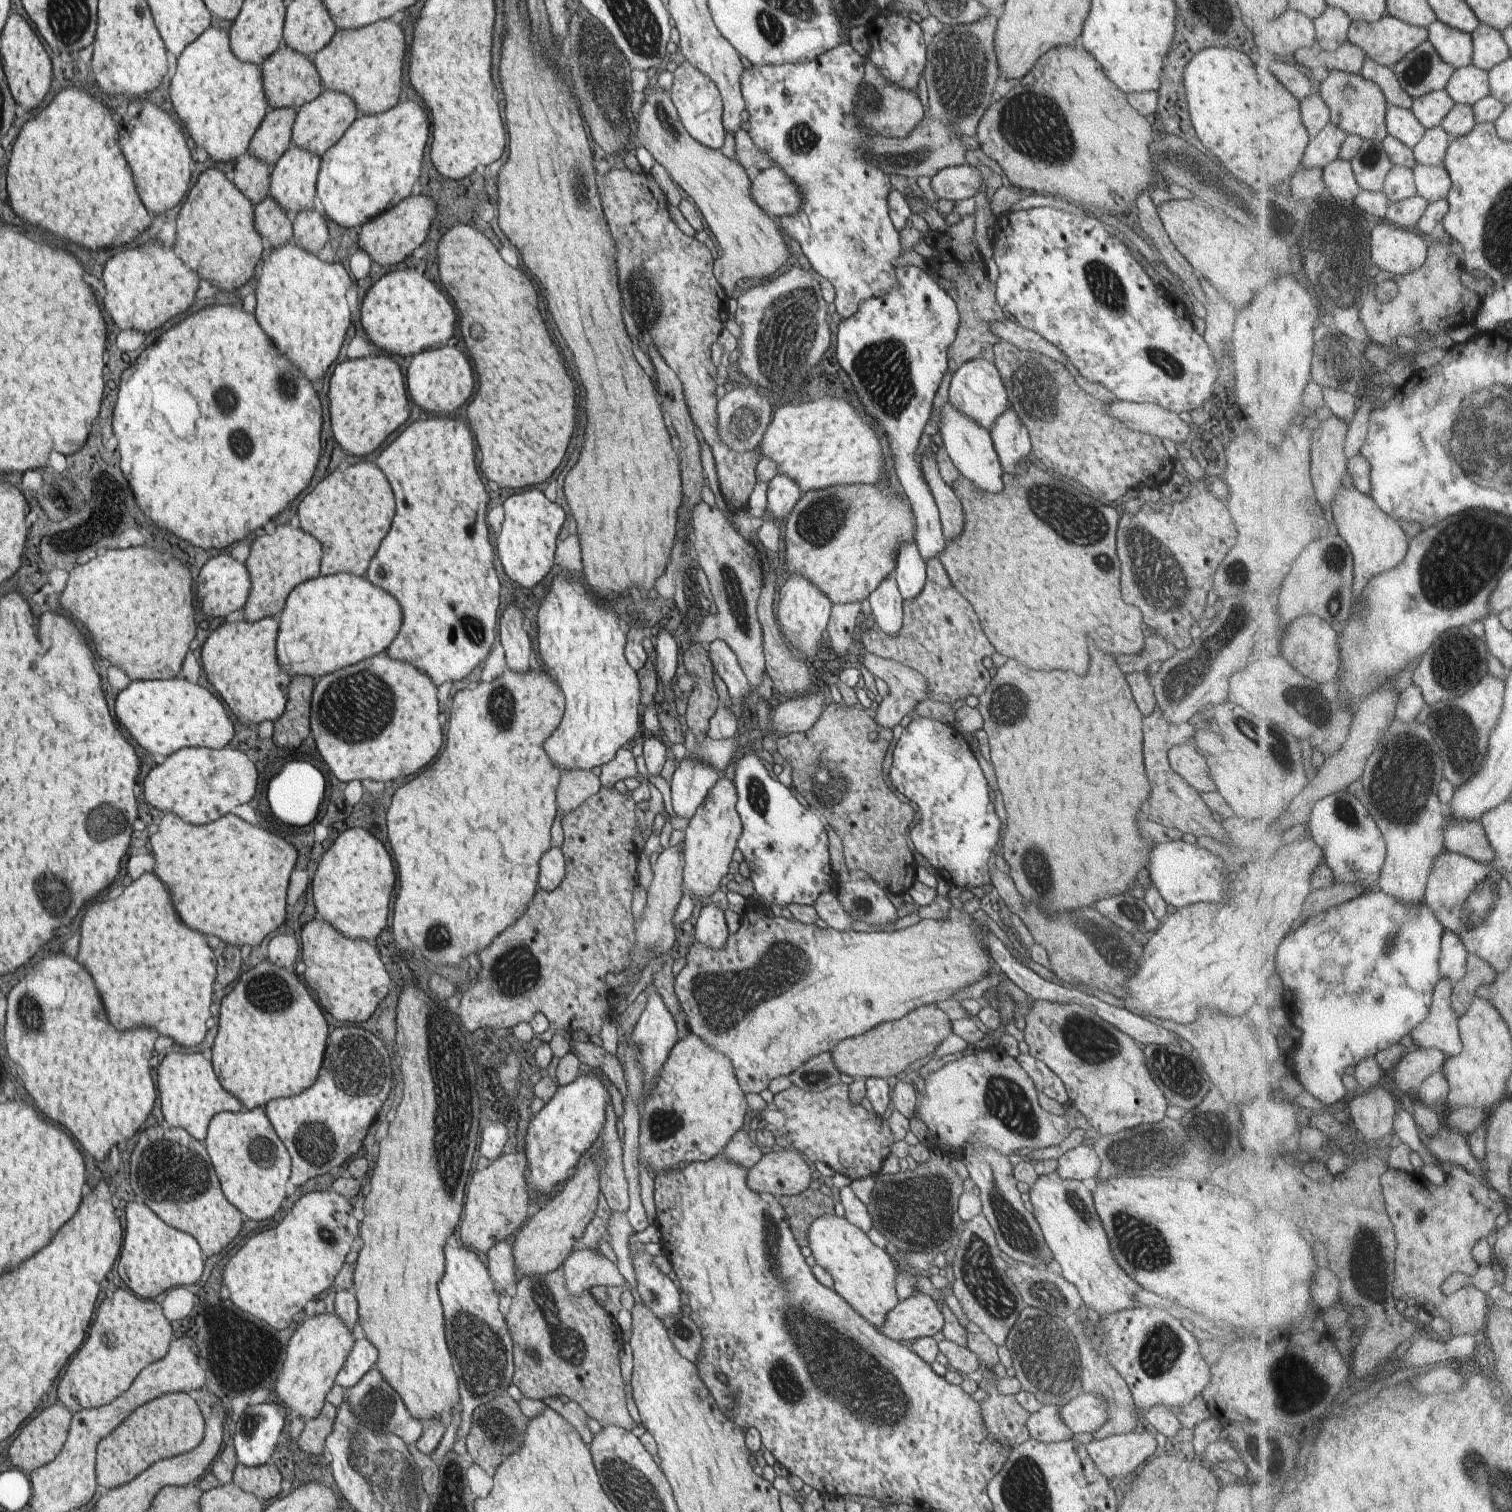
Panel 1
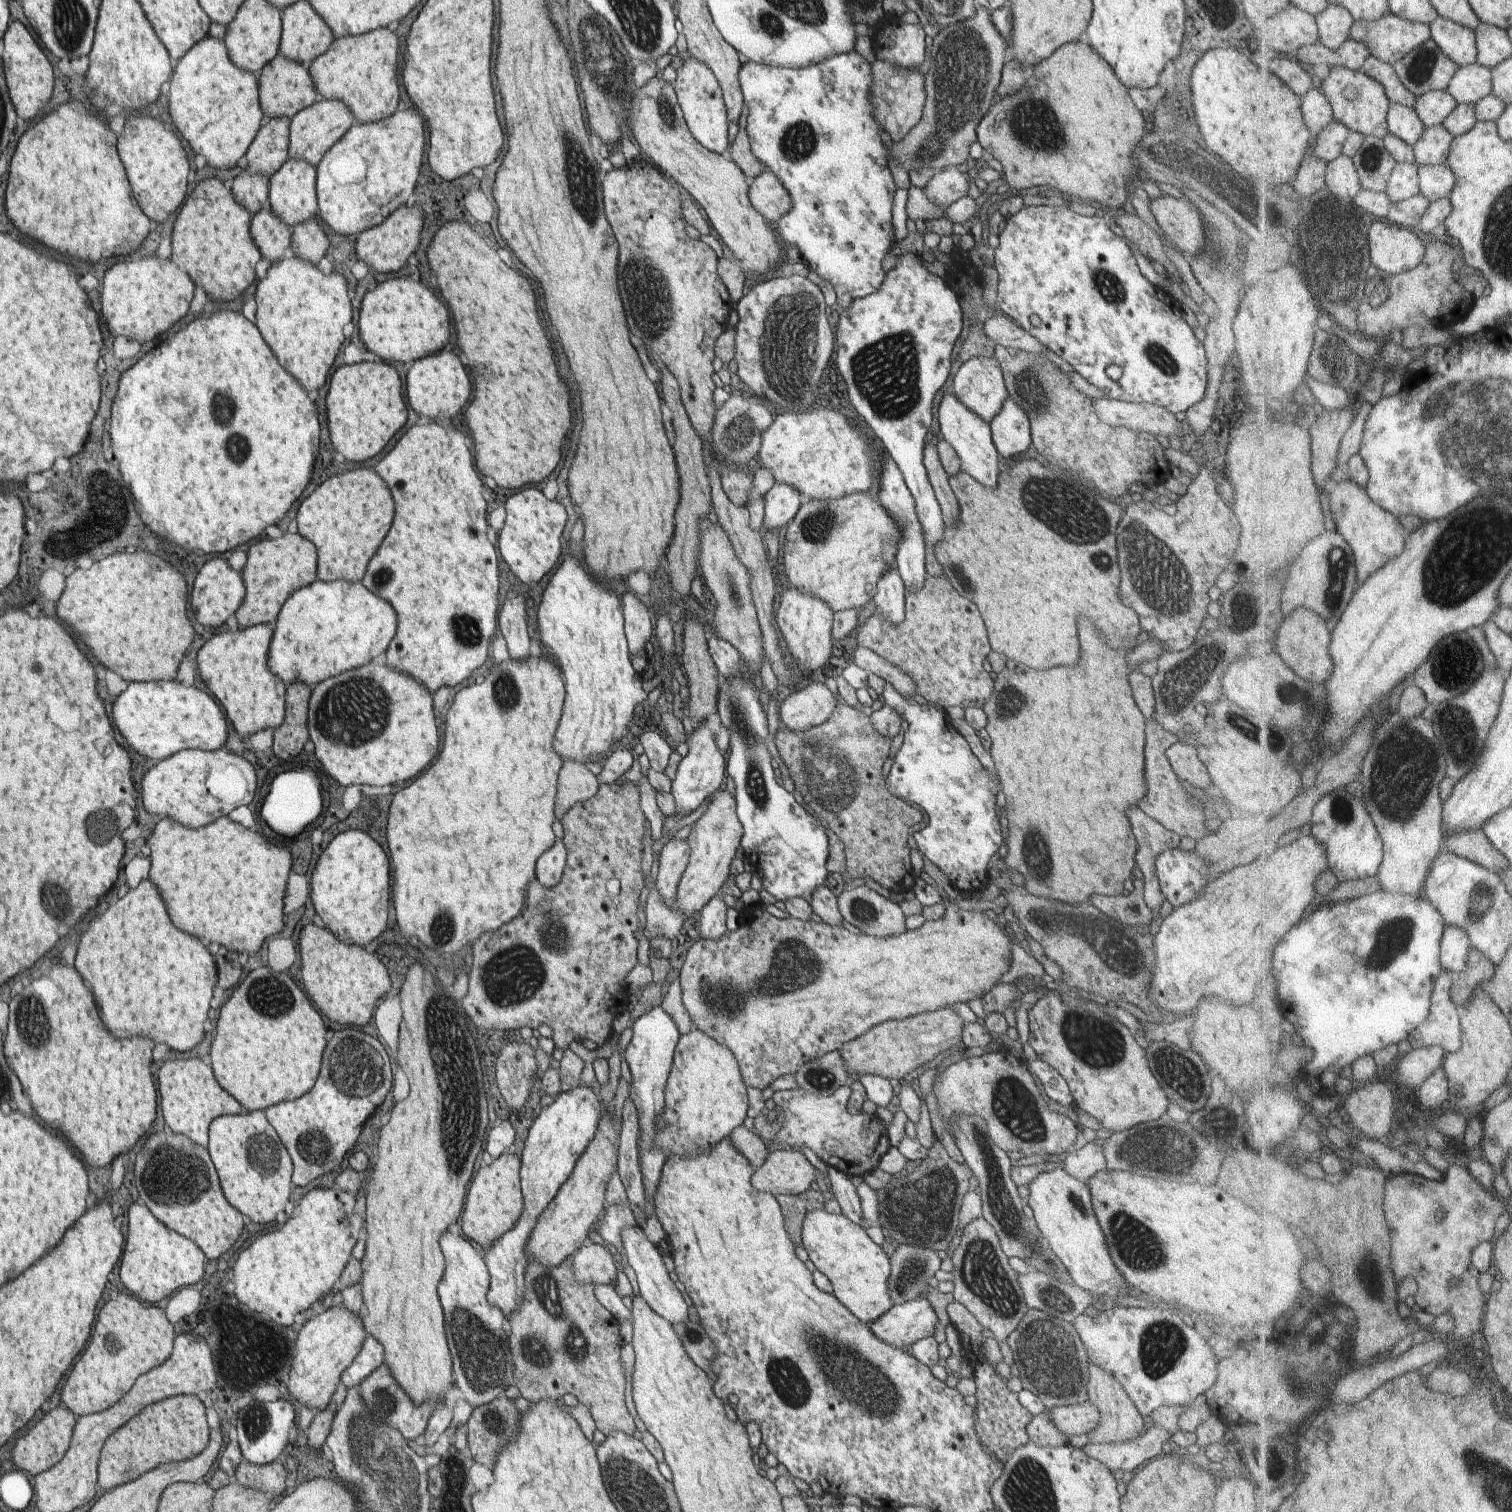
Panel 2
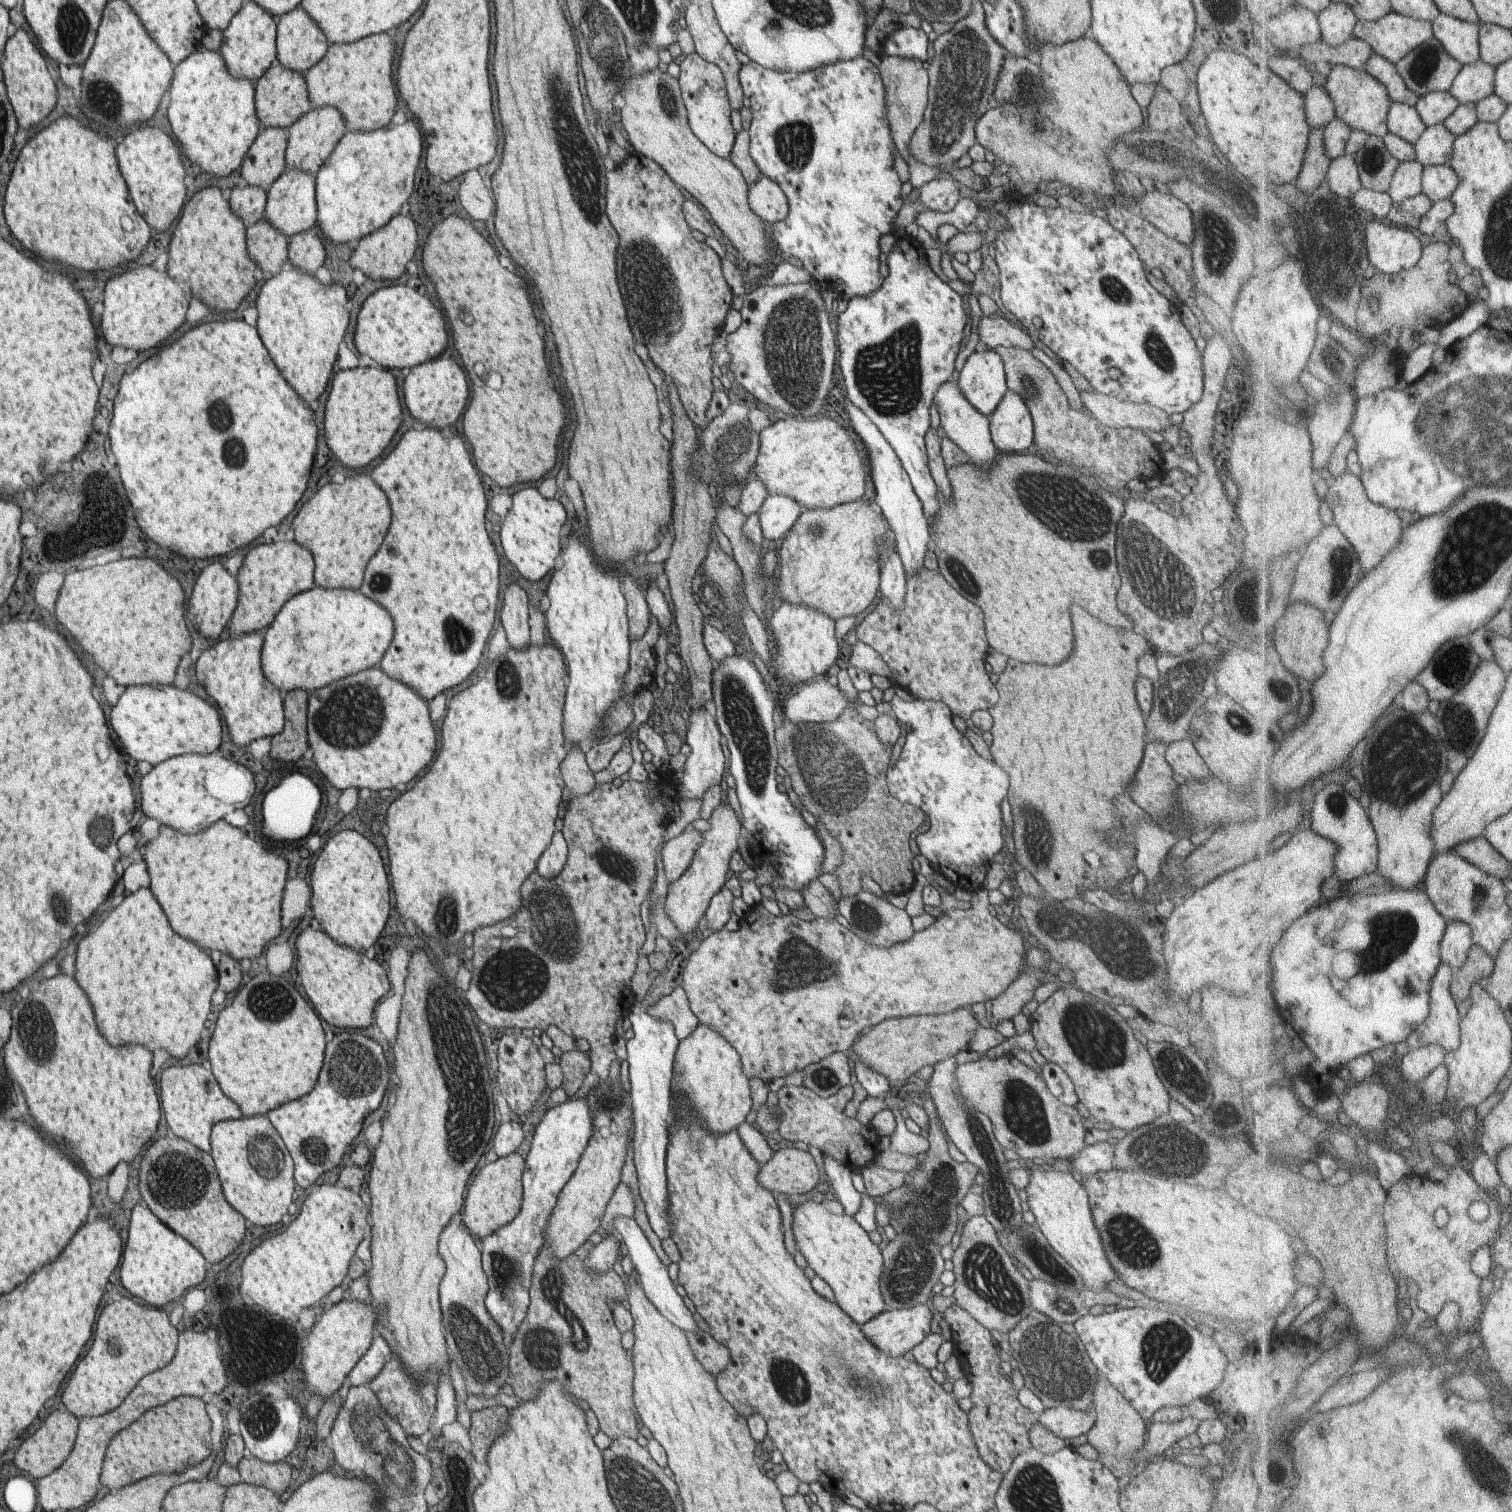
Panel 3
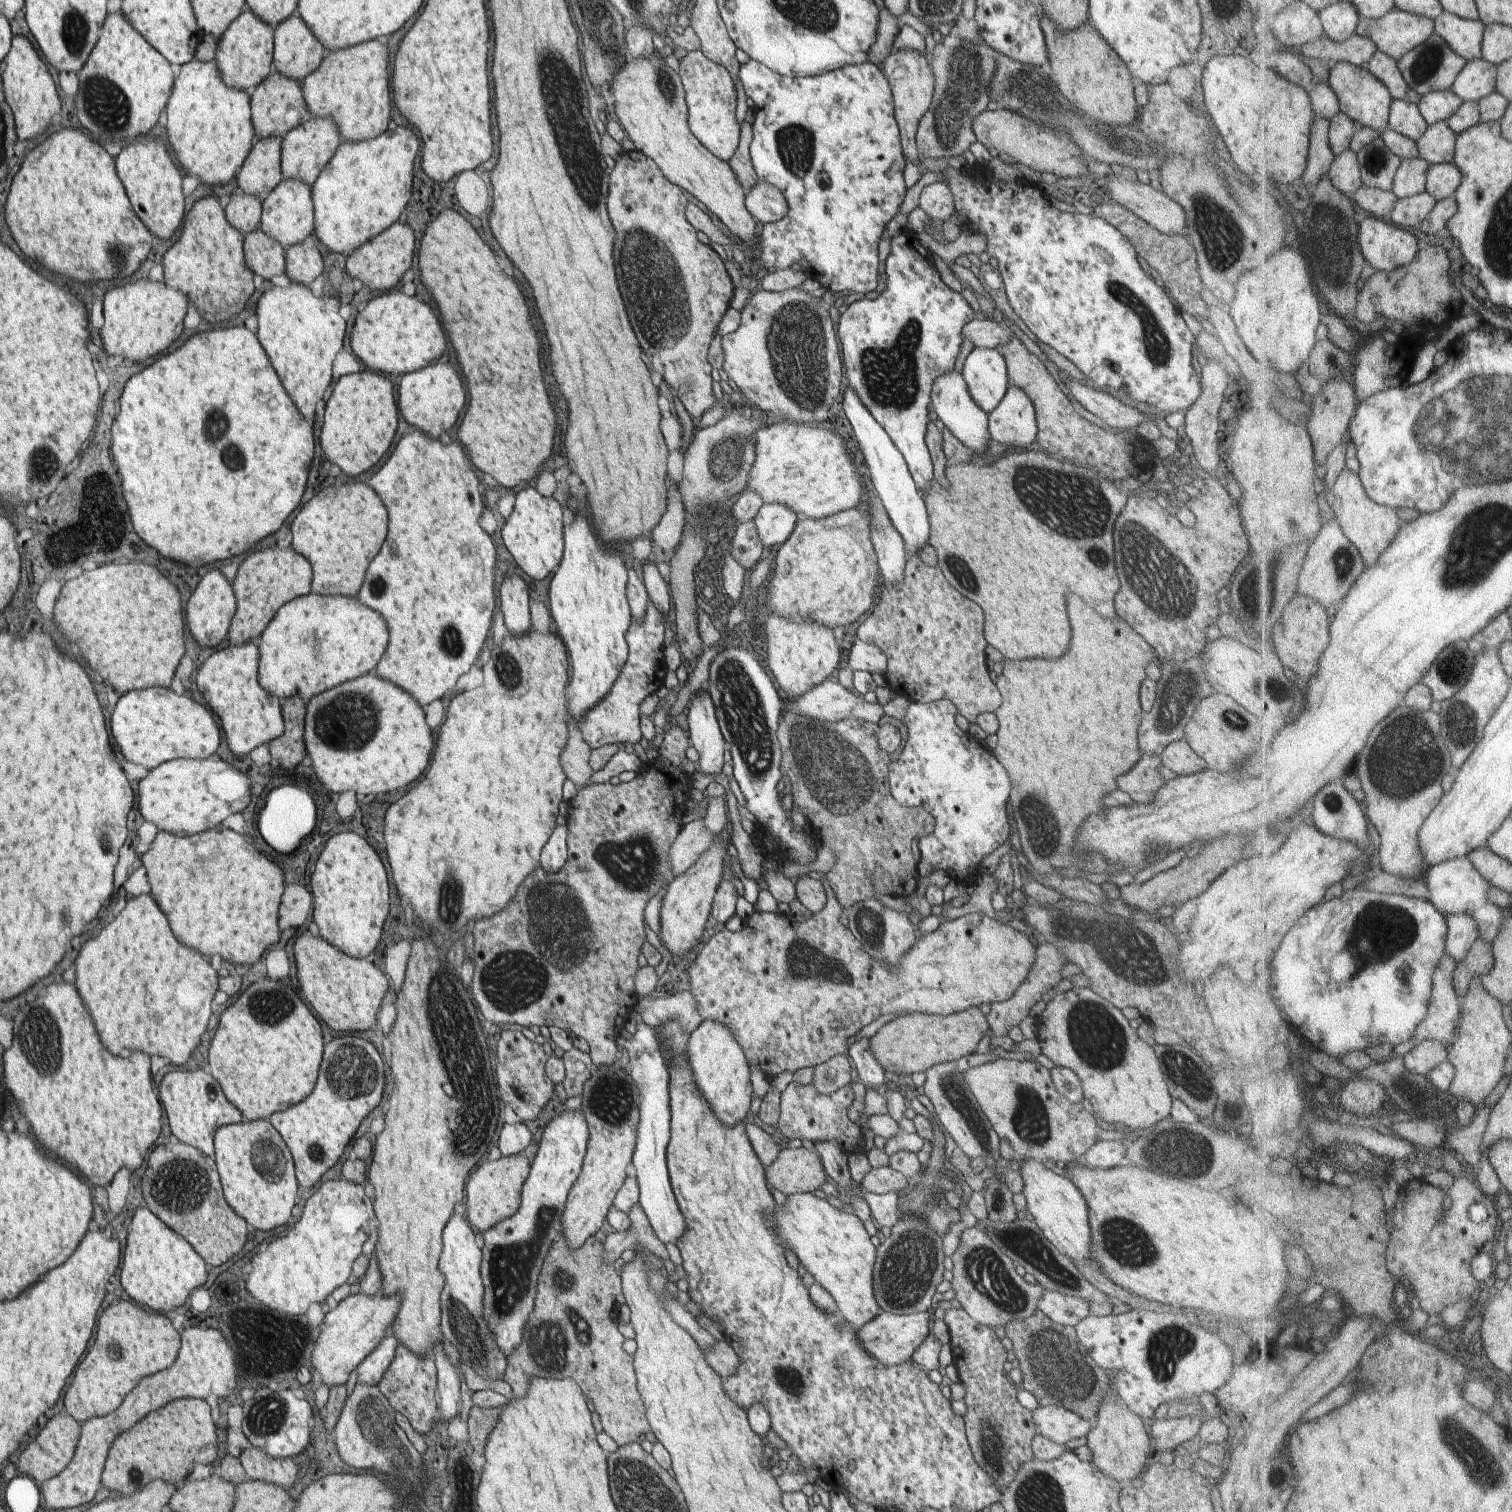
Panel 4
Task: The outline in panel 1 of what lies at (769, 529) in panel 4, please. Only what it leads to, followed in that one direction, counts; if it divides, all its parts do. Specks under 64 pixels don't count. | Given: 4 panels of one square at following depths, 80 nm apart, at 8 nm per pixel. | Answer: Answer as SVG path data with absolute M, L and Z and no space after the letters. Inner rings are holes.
M777 474L767 484L767 516L779 523L792 512L801 497L801 488L796 482L789 476Z

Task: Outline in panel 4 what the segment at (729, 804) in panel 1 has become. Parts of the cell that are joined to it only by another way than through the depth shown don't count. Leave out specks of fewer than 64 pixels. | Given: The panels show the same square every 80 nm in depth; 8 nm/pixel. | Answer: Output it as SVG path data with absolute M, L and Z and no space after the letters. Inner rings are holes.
M719 834L712 846L703 852L688 870L680 873L668 884L662 899L658 936L672 957L681 958L688 950L692 950L696 944L704 940L702 936L706 930L706 922L710 918L714 894L723 879L722 868L728 861L727 847L728 845L722 844Z

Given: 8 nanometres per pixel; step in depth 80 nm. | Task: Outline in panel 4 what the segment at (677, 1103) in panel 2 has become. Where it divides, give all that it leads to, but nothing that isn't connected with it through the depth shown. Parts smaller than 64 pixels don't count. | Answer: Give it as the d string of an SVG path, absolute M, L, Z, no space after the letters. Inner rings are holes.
M704 1019L702 1024L691 1032L685 1054L693 1070L697 1088L721 1123L724 1126L734 1126L744 1120L750 1112L750 1101L754 1094L749 1062L734 1033L721 1022Z

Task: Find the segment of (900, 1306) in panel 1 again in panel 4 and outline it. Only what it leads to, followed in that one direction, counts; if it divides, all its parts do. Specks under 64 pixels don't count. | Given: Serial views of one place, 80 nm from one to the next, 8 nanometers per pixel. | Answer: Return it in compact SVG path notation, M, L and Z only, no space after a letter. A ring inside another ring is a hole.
M881 1311L870 1322L857 1329L855 1335L859 1343L863 1346L863 1349L872 1358L875 1358L887 1367L893 1367L912 1360L916 1348L930 1335L930 1318L933 1318L933 1316L929 1312L895 1315Z

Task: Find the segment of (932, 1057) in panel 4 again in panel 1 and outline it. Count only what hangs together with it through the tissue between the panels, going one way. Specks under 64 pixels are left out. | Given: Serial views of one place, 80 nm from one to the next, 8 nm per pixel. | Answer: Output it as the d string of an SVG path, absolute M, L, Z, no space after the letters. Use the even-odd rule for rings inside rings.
M936 1005L920 1007L897 1021L883 1022L864 1034L840 1041L832 1054L836 1066L848 1081L858 1077L902 1078L910 1064L935 1052L944 1039L952 1034L952 1023L948 1015Z

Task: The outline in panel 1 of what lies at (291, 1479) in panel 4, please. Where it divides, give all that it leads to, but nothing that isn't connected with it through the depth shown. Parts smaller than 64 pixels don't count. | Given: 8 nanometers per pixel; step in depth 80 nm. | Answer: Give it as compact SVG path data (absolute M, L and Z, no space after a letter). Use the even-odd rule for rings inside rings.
M238 1462L233 1472L233 1482L241 1489L255 1494L260 1500L276 1499L280 1494L282 1474L274 1464L249 1467Z

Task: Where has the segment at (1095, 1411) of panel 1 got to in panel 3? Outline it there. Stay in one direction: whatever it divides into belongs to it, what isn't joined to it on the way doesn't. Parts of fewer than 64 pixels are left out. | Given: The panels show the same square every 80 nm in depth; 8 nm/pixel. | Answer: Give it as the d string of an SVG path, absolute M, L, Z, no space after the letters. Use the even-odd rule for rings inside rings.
M1067 1404L1058 1408L1046 1408L1037 1418L1037 1422L1063 1440L1087 1434L1094 1427L1094 1421L1092 1411L1074 1410Z

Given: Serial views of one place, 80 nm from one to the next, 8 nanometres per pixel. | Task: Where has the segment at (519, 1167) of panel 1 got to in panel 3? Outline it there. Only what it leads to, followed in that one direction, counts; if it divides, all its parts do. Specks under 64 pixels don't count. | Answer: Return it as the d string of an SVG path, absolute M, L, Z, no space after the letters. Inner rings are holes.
M518 1153L499 1157L495 1162L482 1166L468 1181L468 1194L463 1204L461 1219L472 1236L481 1238L512 1222L521 1209L523 1199L523 1174L525 1160Z

